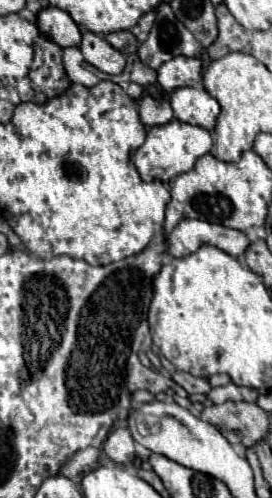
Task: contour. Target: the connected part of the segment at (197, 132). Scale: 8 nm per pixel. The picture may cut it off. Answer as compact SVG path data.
M171 120L163 126L151 126L147 130L145 144L135 152L133 162L145 182L151 182L151 180L167 182L169 178L175 178L183 172L189 172L195 166L197 158L207 154L211 148L213 148L213 138L211 138L209 130L205 130L201 126L187 124L187 122Z

